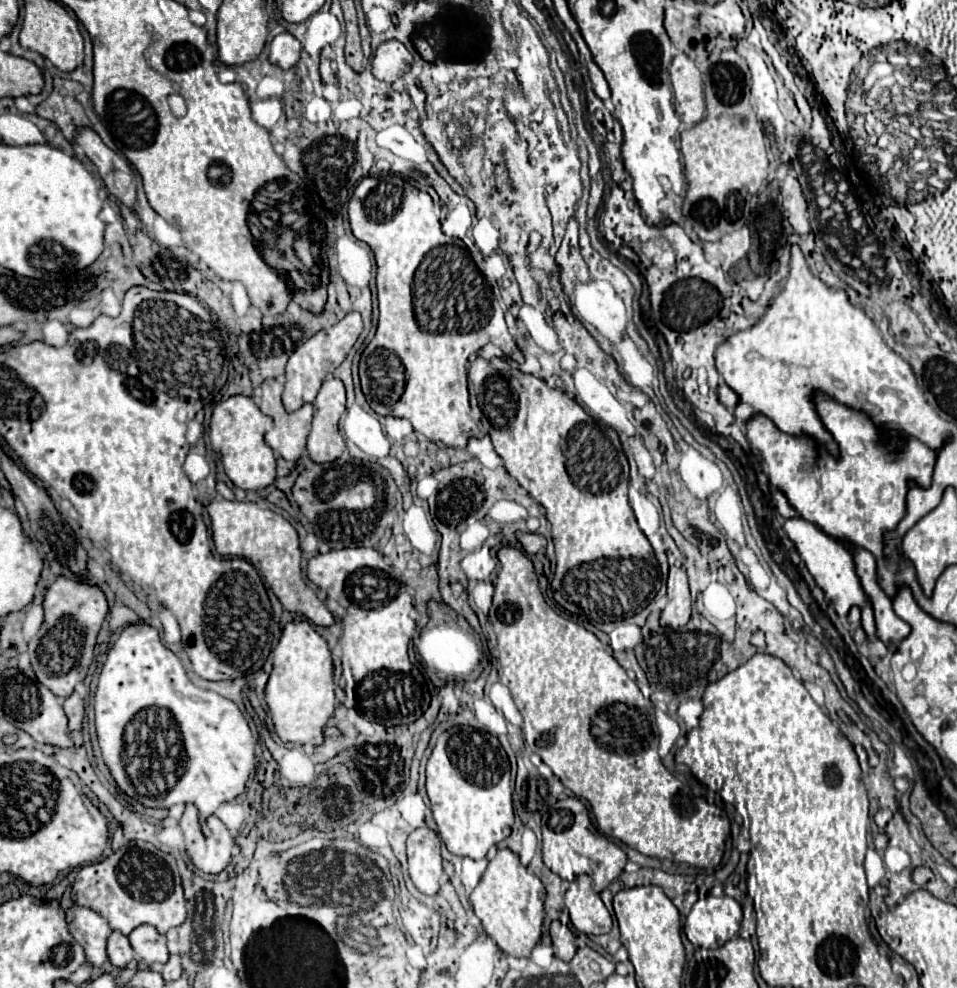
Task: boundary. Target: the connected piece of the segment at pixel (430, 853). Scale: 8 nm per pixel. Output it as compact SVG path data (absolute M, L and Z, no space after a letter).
M430 828L414 830L406 840L408 872L414 886L422 894L436 894L440 888L442 876L442 858L440 858L440 838Z

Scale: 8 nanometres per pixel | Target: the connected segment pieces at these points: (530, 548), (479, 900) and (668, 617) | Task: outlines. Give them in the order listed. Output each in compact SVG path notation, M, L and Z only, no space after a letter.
M518 532L518 542L524 546L524 550L528 554L534 554L534 552L540 552L542 548L546 548L546 538L542 534L524 534L524 532Z
M508 848L498 850L496 858L488 862L480 884L470 894L474 914L480 918L484 932L498 944L502 952L516 958L530 958L532 948L540 942L544 898L546 890L540 878L528 872L520 864L520 858Z
M672 566L668 574L668 604L662 610L660 624L668 628L680 628L690 620L692 600L688 590L688 578L682 568Z

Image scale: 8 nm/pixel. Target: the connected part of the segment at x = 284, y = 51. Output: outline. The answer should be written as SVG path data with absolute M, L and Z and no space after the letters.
M282 32L270 44L270 62L280 66L282 70L288 70L298 62L300 50L302 50L300 42L292 34Z

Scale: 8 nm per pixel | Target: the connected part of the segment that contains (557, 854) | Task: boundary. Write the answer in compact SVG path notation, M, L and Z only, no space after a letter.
M566 798L556 802L542 818L542 854L544 864L562 880L574 882L576 876L588 874L594 882L594 890L602 892L616 876L622 874L626 864L626 852L608 840L588 816L586 806L578 798Z

